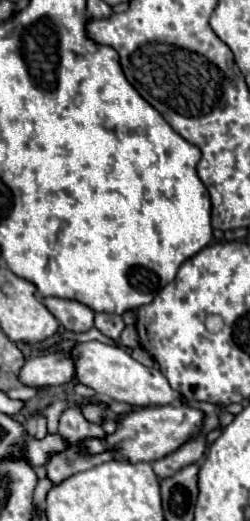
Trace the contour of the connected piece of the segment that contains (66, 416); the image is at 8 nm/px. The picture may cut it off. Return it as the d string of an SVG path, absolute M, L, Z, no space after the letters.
M67 408L63 412L63 416L59 418L59 434L71 444L87 436L105 436L103 428L99 424L89 422L79 408Z

